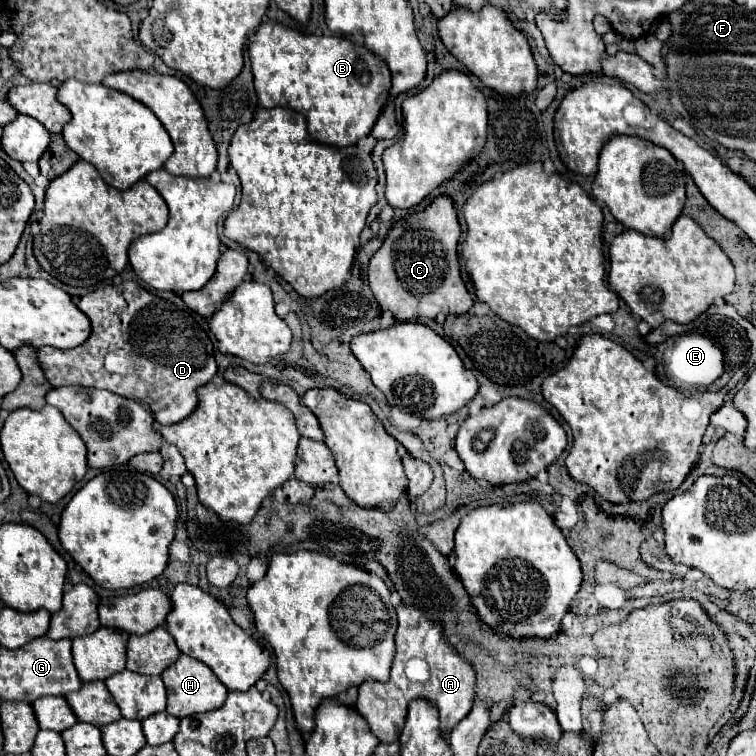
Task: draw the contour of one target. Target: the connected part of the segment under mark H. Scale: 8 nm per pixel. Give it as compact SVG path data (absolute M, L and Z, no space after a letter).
M181 654L179 660L161 674L161 678L167 688L167 712L177 718L219 708L225 702L227 692L229 692L225 688L225 684L221 684L221 680L217 680L217 676L213 674L213 670L207 664L193 660L191 656L185 656L185 654Z

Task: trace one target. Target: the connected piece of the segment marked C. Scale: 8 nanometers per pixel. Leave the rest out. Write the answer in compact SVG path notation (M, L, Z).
M439 196L427 210L395 222L383 246L369 260L369 286L379 306L389 310L397 322L413 322L419 318L433 320L437 314L467 314L473 306L473 298L459 272L459 236L461 228L449 196Z

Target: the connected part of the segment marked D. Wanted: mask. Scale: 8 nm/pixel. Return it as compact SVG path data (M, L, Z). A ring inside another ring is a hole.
M121 282L119 286L121 288L99 288L77 302L77 308L91 320L91 336L71 350L59 350L51 346L39 348L37 360L41 364L41 370L51 386L79 384L91 388L105 388L119 396L151 406L149 410L155 414L155 420L159 424L177 424L195 412L197 388L211 382L211 378L217 372L213 344L205 330L199 324L195 324L195 320L185 318L183 310L179 310L175 304L153 296L137 282Z

